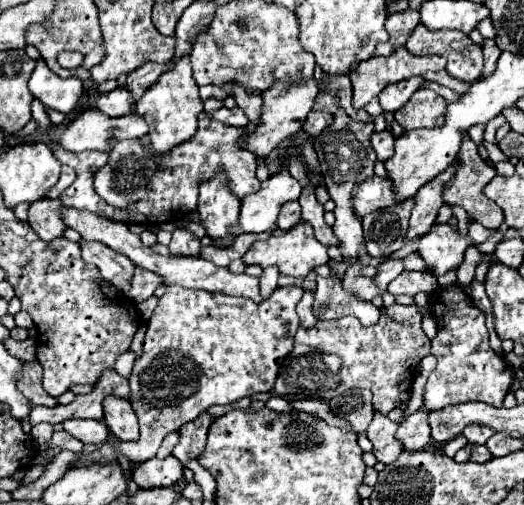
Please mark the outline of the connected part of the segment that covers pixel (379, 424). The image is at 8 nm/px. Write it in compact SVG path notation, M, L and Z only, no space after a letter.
M375 412L365 434L373 444L373 454L383 464L395 462L395 458L403 452L403 442L395 438L395 432L397 432L397 422L389 420L387 414Z

